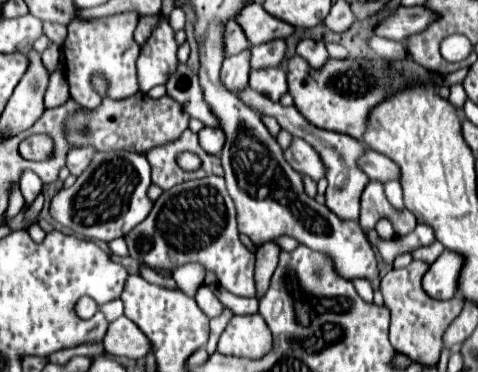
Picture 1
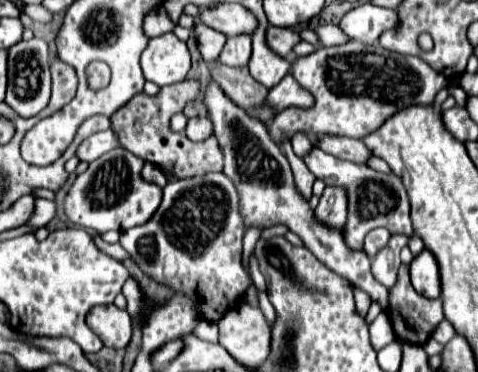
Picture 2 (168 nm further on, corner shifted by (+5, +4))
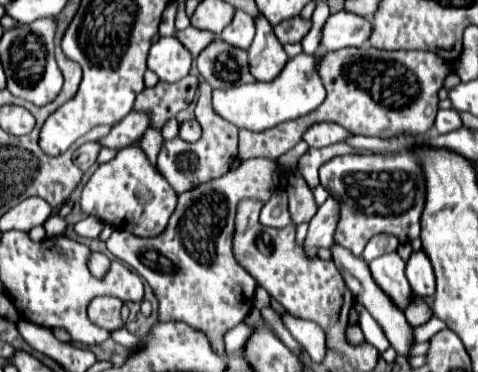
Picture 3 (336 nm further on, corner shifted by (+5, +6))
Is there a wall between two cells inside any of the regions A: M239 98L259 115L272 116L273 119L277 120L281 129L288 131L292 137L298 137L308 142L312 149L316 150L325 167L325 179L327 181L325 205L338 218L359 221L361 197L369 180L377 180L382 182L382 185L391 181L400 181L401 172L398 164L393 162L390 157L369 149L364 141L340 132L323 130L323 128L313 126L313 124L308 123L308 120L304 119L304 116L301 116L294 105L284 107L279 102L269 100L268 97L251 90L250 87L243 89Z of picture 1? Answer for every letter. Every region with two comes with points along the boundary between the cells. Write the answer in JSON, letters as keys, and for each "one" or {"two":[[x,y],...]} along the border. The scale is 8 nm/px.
{"A":{"two":[[368,148],[359,158],[358,165],[369,179]]}}

